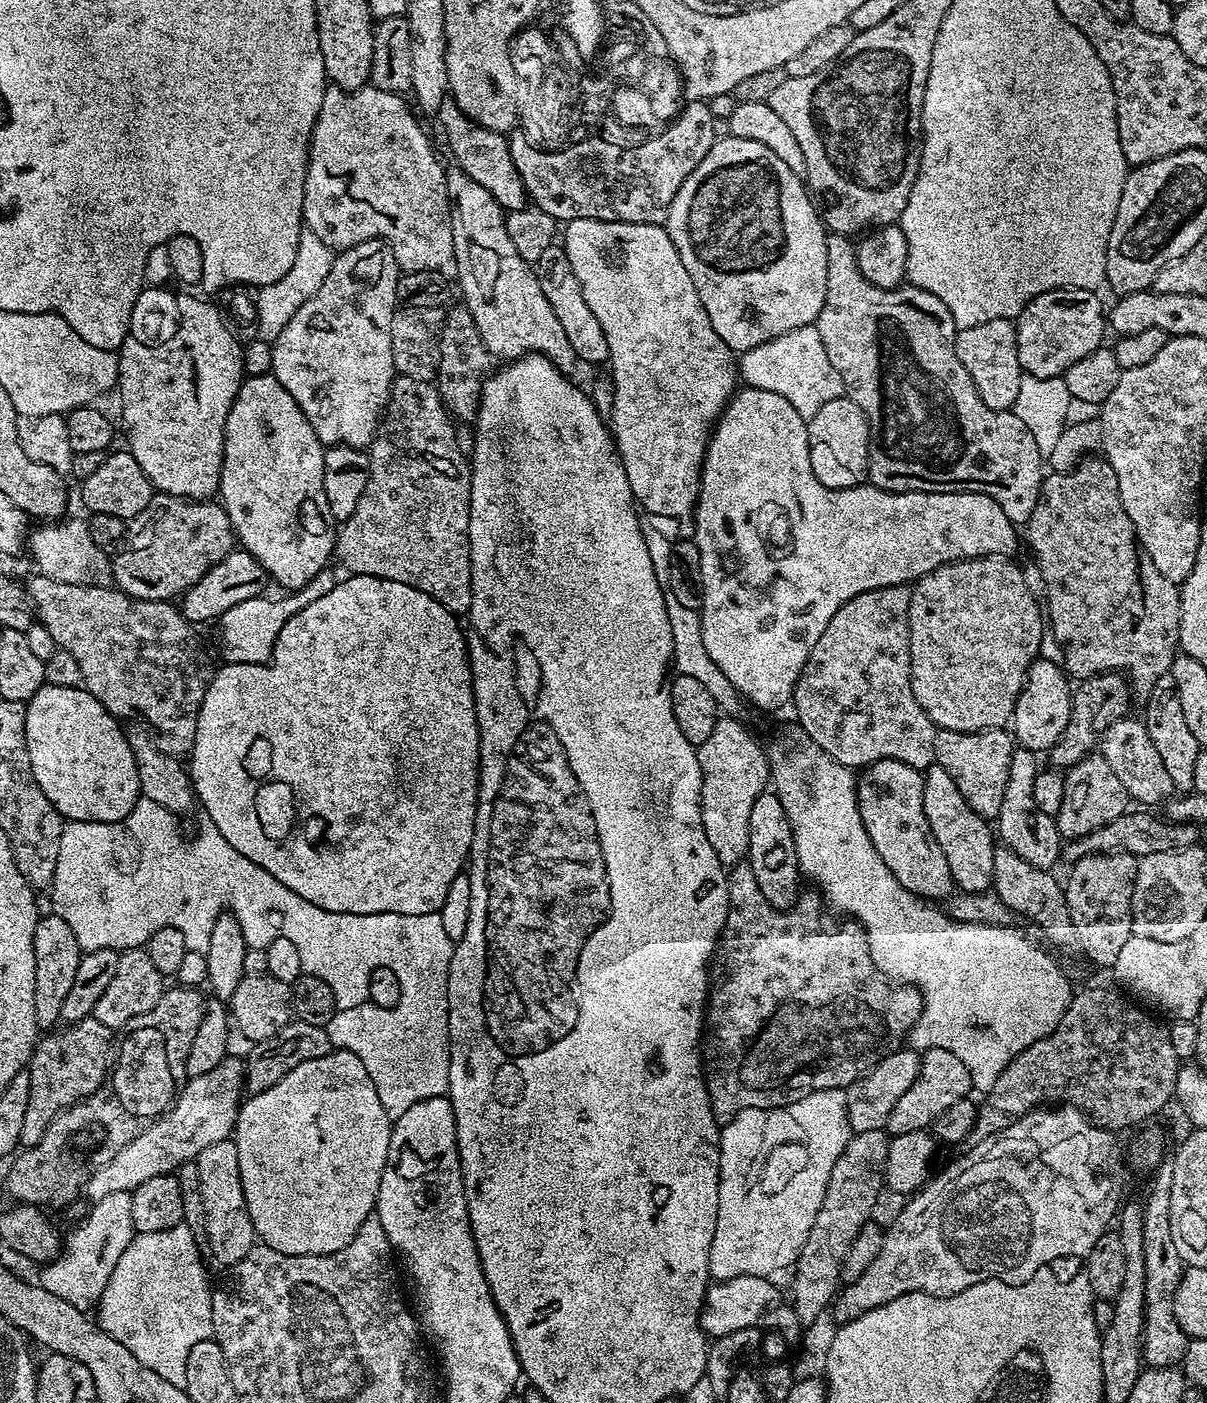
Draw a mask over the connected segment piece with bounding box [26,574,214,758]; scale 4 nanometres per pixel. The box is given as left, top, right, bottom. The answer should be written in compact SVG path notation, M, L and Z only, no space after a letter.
M32 574L32 577L26 580L26 589L28 599L32 601L35 619L44 624L46 630L50 630L50 638L54 638L57 649L70 653L74 658L74 662L78 662L78 670L82 670L83 688L90 694L94 694L94 698L98 698L98 702L102 702L102 706L106 706L106 710L111 716L115 716L121 722L132 720L128 722L147 726L150 729L152 739L155 740L158 746L158 750L162 750L167 756L180 758L192 750L195 742L195 730L198 729L199 708L202 706L203 699L206 696L207 686L213 678L214 668L208 665L208 656L204 653L204 648L200 645L199 638L196 637L197 629L189 624L184 617L183 611L177 605L175 608L175 603L167 600L133 600L132 597L115 586L103 588L97 584L58 582L49 576L39 574Z

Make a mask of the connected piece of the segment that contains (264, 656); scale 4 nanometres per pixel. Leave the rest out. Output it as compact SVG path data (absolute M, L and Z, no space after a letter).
M329 566L321 570L304 587L293 589L281 600L268 600L269 597L256 597L232 606L230 610L220 616L217 621L218 646L225 663L264 664L272 655L275 640L285 622L296 613L300 613L311 603L322 598L323 593L329 593L338 582L337 569Z

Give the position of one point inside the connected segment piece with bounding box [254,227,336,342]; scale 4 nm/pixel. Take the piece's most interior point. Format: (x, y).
(277, 302)

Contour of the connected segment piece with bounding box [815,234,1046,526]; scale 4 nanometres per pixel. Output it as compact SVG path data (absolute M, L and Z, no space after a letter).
M832 234L828 236L828 273L826 274L826 298L822 302L822 310L816 319L816 329L818 334L822 334L822 346L826 346L826 355L830 357L830 362L834 362L834 370L838 370L838 374L842 374L842 382L844 383L844 390L847 396L854 402L858 402L858 406L862 406L862 414L866 414L866 422L870 430L870 450L868 451L868 480L876 488L881 488L887 492L981 492L990 498L994 498L994 502L998 502L998 506L1002 506L1002 514L1006 514L1006 518L1010 518L1010 522L1014 526L1027 525L1030 514L1034 514L1034 506L1038 502L1038 494L1040 493L1040 486L1044 483L1046 475L1045 469L1040 469L1042 466L1042 457L1035 445L1034 438L1031 437L1030 431L1026 430L1026 426L1022 424L1020 418L1016 417L1012 410L1007 412L999 412L998 410L990 410L986 406L986 402L982 402L982 398L978 398L978 390L974 386L974 382L970 378L970 374L966 374L966 366L962 366L962 362L956 353L956 334L957 327L954 318L950 318L950 310L946 310L941 300L934 298L934 294L930 294L926 290L916 288L913 284L905 283L899 288L879 288L874 286L863 276L858 270L858 262L856 261L856 244L853 243L847 235Z

